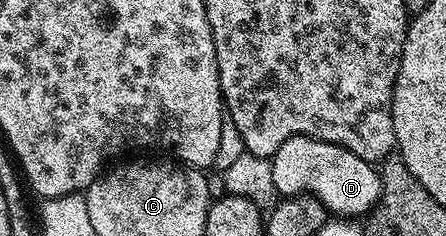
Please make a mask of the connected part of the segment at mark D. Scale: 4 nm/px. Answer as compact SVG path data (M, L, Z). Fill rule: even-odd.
M291 135L281 149L270 158L273 185L276 189L299 187L295 189L315 189L327 187L325 202L328 212L339 217L366 216L379 200L383 188L380 172L372 164L357 157L349 149L314 139L308 135Z

